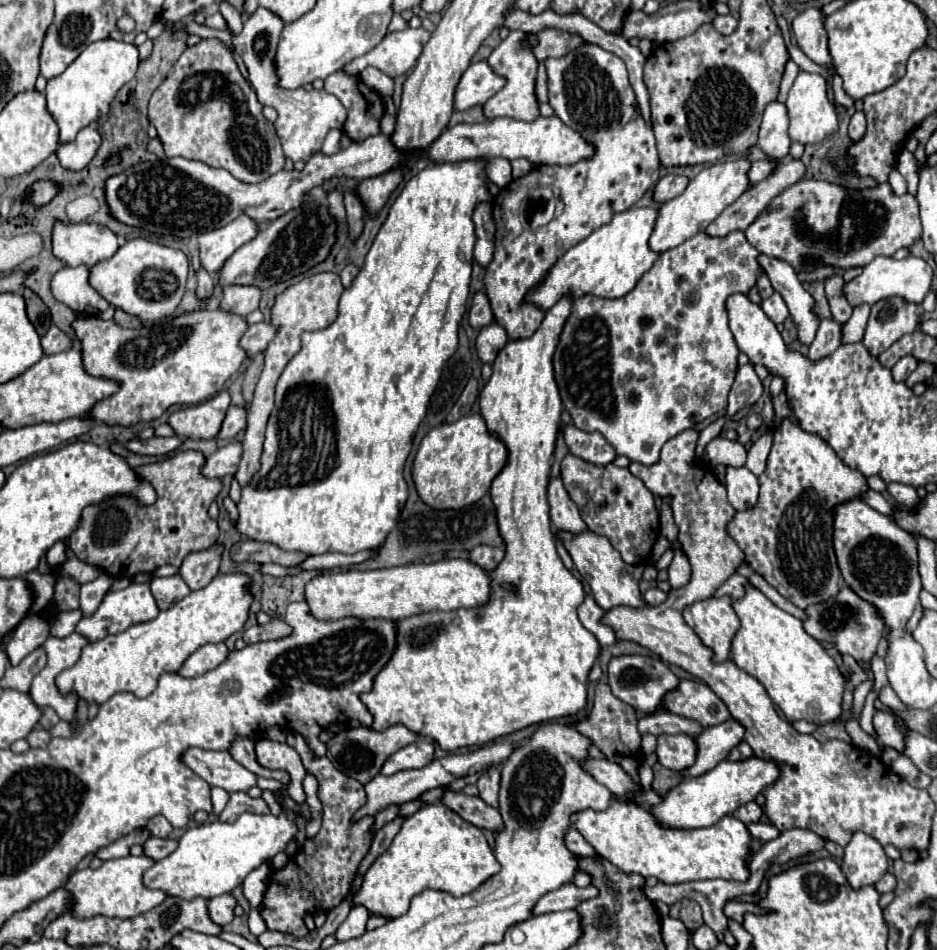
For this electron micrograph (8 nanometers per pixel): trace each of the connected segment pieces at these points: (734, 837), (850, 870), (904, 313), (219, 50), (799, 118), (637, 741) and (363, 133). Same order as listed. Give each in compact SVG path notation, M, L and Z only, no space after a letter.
M613 799L605 811L585 809L571 817L571 825L583 835L583 839L595 849L595 853L607 861L611 861L623 873L637 873L643 877L657 877L661 883L687 883L699 879L731 879L731 881L747 881L749 877L749 843L751 835L735 817L721 817L715 825L707 829L663 829L663 825L655 825L655 817L643 805L631 801Z
M863 831L853 833L853 839L845 847L841 865L849 885L853 889L875 885L887 873L887 867L889 859L883 851L883 845Z
M891 297L877 301L871 307L871 317L865 329L863 345L871 355L879 355L889 349L897 339L913 333L919 325L919 307L915 303L903 301L903 297Z
M203 39L201 43L185 49L173 67L173 73L169 73L151 95L149 121L157 129L167 157L179 155L185 159L203 161L209 167L221 167L245 183L259 183L281 171L285 165L285 155L273 123L263 117L263 105L241 77L231 51L217 39Z
M799 71L799 75L789 91L789 97L785 101L785 107L787 107L787 115L789 115L791 141L799 141L803 145L819 143L837 131L837 113L835 113L835 107L827 99L827 81L817 73Z
M597 683L595 687L595 701L593 701L593 709L589 713L587 719L577 723L577 729L587 735L593 745L597 745L605 757L609 761L619 763L631 777L635 783L639 783L637 779L637 767L639 767L639 745L641 745L641 733L637 729L637 711L631 709L631 705L627 705L625 701L619 701L619 697L615 697L611 693L611 687L607 683Z
M343 71L325 79L325 91L335 95L345 105L349 117L343 131L353 141L363 141L365 137L379 133L383 103L377 91L367 87L359 77L347 77Z

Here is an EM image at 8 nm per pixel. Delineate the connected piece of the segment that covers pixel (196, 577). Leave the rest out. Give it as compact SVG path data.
M213 545L205 551L195 551L185 557L179 569L179 575L189 585L191 591L203 589L203 585L209 585L211 577L217 575L219 561L221 561L221 549L223 549L221 545Z

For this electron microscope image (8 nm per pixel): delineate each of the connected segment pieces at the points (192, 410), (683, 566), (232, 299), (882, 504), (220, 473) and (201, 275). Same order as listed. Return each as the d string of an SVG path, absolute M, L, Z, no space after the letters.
M221 391L199 405L183 407L171 413L169 425L175 429L179 437L183 435L189 439L215 439L223 425L229 403L231 403L229 393Z
M679 549L675 551L675 557L673 557L673 561L671 561L671 565L669 565L667 571L669 571L669 583L671 583L673 589L683 587L683 585L689 581L691 567L689 567L687 557L685 557Z
M229 285L223 289L223 299L221 299L221 309L239 313L241 317L249 315L259 307L259 287L251 285Z
M867 491L867 493L863 493L863 497L859 497L859 499L863 499L867 505L871 505L873 509L877 509L879 513L883 513L883 515L891 515L893 513L893 505L891 503L887 503L885 499L883 499L883 495L881 493L877 493L877 491Z
M229 443L205 459L201 473L203 477L211 477L211 479L233 475L237 471L239 457L241 457L241 443Z
M199 269L197 279L199 279L199 283L197 283L195 295L197 295L199 299L209 299L209 297L213 295L213 287L215 287L213 277L211 277L211 275L209 275L205 269Z

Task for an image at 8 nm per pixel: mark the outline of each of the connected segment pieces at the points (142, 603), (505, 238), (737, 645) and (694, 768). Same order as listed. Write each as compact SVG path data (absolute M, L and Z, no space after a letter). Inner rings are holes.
M145 581L145 583L131 583L127 589L107 593L105 599L103 599L103 603L95 611L95 615L79 621L77 633L89 637L89 641L97 641L97 639L103 639L103 637L107 637L111 633L121 633L121 631L129 629L131 625L151 621L157 615L159 615L159 609L157 609L157 603L155 603L155 599L151 595L149 581Z
M587 43L587 45L579 45L579 49L573 49L571 53L567 53L567 57L547 59L545 67L547 67L547 75L549 75L549 105L555 109L555 115L565 125L579 131L587 141L591 141L595 145L597 153L593 155L593 159L579 161L571 167L557 167L557 165L555 167L537 167L537 169L533 169L533 173L529 177L513 181L513 185L505 187L493 201L493 219L495 219L497 231L495 231L493 261L489 263L487 273L485 273L485 289L487 289L487 297L491 301L495 321L507 331L509 339L513 339L513 341L523 339L523 337L531 337L531 333L535 333L535 329L539 329L539 321L543 321L543 311L537 309L535 305L527 305L523 301L523 297L533 285L537 285L543 279L543 275L549 271L549 267L555 263L555 259L559 259L569 247L583 241L595 229L609 225L617 213L627 211L633 203L637 203L645 195L645 191L649 187L653 187L659 179L659 153L655 149L655 135L639 115L639 107L637 107L637 101L635 101L635 95L633 95L633 89L631 89L629 77L627 77L627 67L621 57L615 57L615 53L605 51L599 45ZM523 183L525 185L555 185L555 187L559 187L561 201L565 205L563 215L559 219L553 219L547 227L539 227L537 231L521 229L517 213L511 211L513 201L505 199L503 195L511 193L515 189L515 185L519 189Z
M745 583L745 595L733 601L741 621L731 643L731 659L743 671L753 675L773 699L773 703L791 721L805 719L817 725L829 723L841 715L841 697L845 679L831 655L817 639L805 633L803 623L773 605L757 587Z
M729 719L715 727L707 727L695 739L695 743L697 743L695 763L679 773L683 777L699 777L699 775L711 771L719 761L723 761L729 755L729 751L735 745L739 745L739 741L743 739L743 733L745 733L745 729L735 719Z

